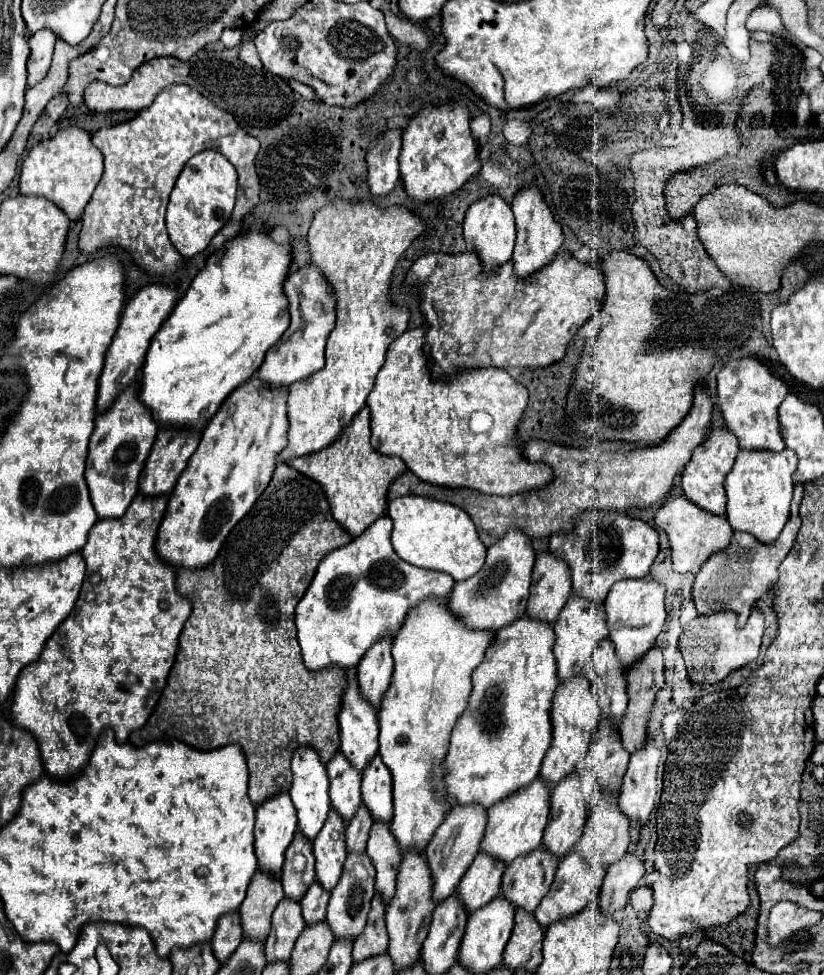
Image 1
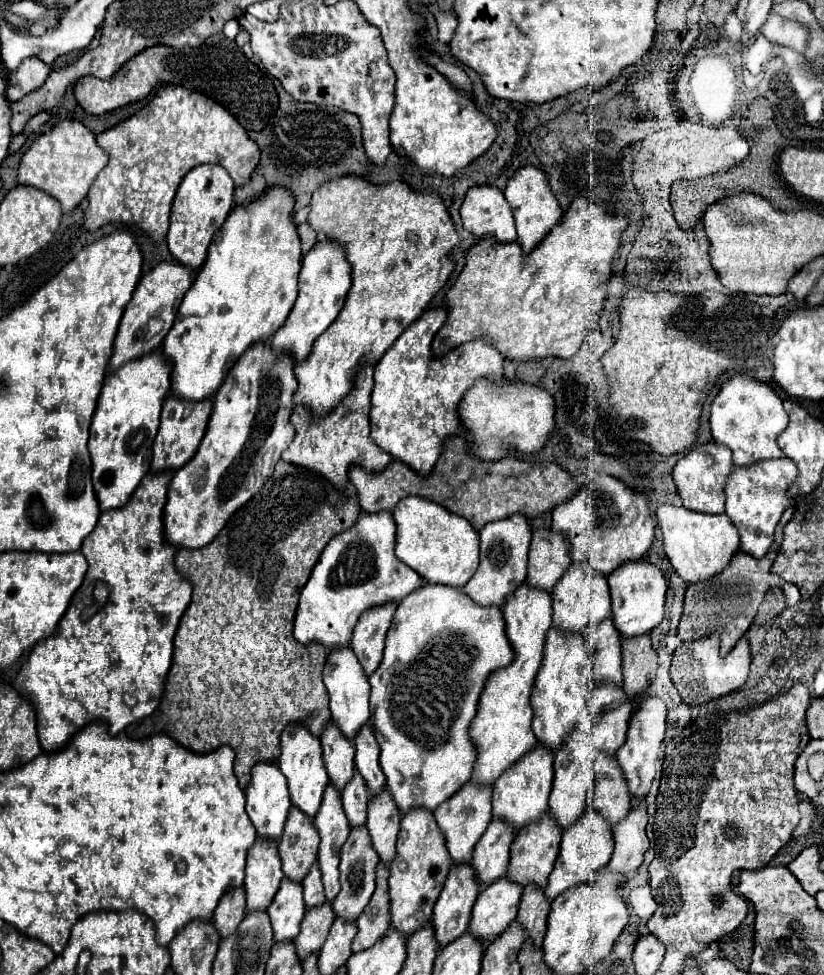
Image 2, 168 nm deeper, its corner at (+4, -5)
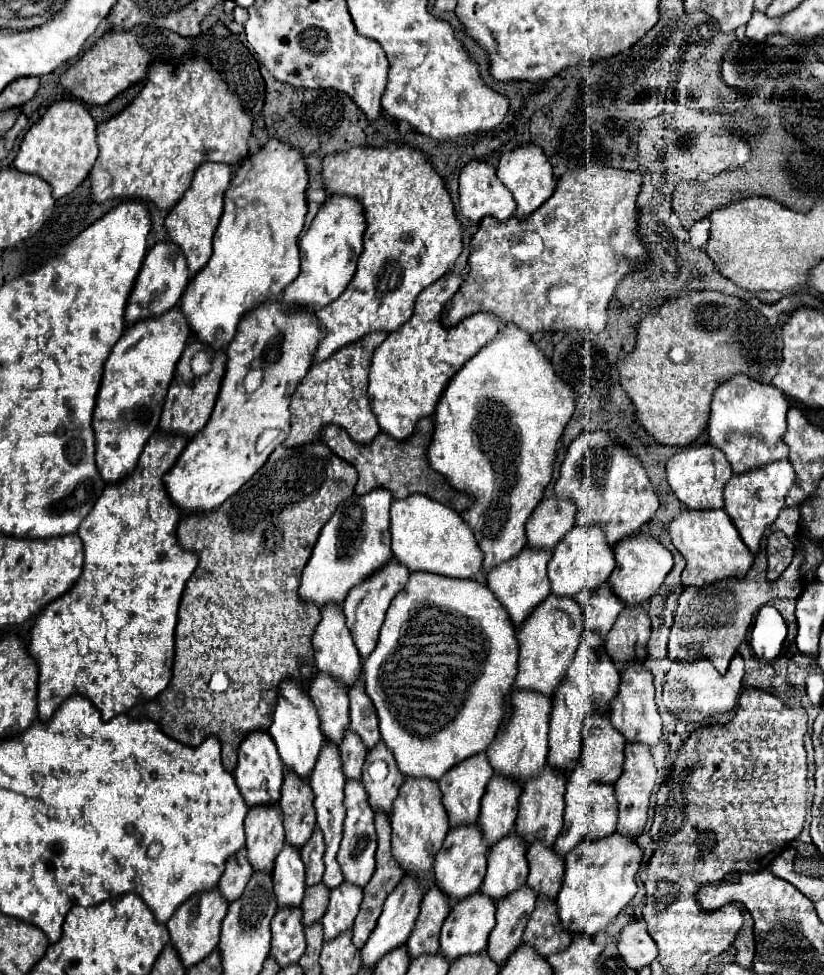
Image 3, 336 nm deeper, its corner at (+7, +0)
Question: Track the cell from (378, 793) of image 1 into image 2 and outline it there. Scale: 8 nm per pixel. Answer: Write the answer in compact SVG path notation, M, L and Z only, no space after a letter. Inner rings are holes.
M369 722L357 732L353 742L357 748L355 766L361 772L361 776L365 778L369 792L375 796L377 792L383 790L385 776L383 776L383 770L379 768L379 744L377 744L377 738L375 738Z

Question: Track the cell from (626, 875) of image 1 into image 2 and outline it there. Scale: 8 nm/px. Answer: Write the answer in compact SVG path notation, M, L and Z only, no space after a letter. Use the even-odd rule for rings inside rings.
M635 804L627 812L627 816L613 826L615 850L609 860L609 868L613 868L613 872L629 876L637 866L643 864L643 854L649 848L645 826L647 826L647 808L643 804Z

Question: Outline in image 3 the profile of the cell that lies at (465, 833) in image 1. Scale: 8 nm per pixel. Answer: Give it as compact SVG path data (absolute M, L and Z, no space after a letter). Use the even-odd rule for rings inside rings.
M480 753L480 755L474 755L468 761L458 763L456 767L452 767L452 771L448 771L438 781L440 791L442 791L442 803L444 803L444 809L448 813L448 821L450 821L452 829L476 823L476 819L480 815L480 803L482 803L482 797L486 793L486 787L488 787L492 775L494 775L494 771L492 771L492 767L488 763L486 753Z

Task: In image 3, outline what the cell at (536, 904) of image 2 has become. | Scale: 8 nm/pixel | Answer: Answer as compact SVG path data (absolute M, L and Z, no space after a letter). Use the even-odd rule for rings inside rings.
M534 843L532 847L528 847L526 859L530 865L526 885L536 895L542 895L548 901L554 901L562 885L564 861L552 851L552 847L546 847L544 843Z

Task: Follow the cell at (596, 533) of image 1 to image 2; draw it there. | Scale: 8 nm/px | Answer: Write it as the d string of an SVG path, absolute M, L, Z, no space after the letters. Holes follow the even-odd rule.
M587 470L577 480L583 484L581 490L551 512L551 528L565 532L571 542L571 560L589 560L591 566L605 576L623 562L641 560L647 554L655 532L655 520L651 516L647 496L635 492L619 478L595 470Z

